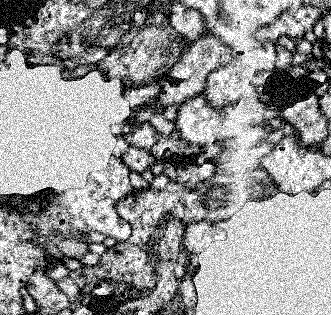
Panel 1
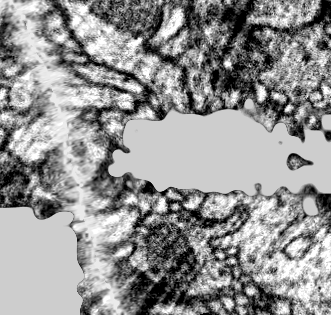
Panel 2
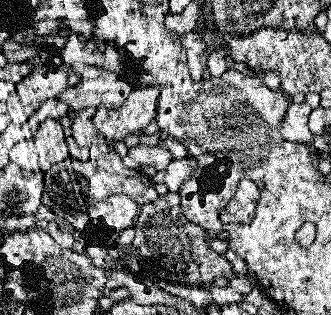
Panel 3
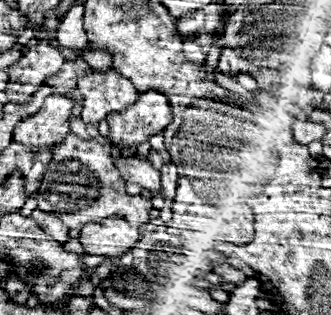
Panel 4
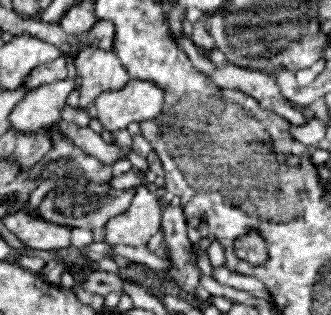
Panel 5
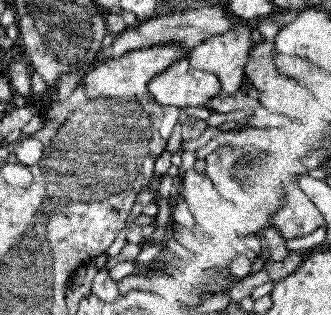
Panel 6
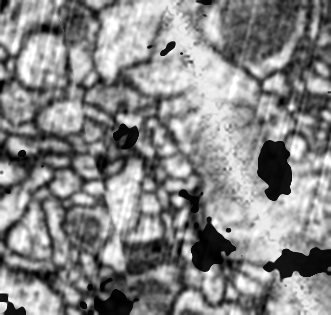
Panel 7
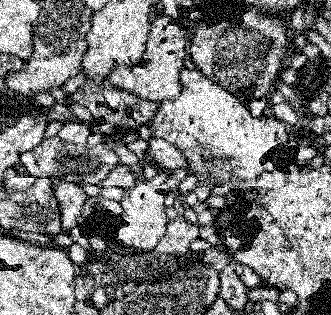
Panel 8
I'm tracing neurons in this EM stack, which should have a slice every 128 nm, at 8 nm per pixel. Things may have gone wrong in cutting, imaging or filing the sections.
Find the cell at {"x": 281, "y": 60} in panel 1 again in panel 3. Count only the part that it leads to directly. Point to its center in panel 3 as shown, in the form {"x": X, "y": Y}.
{"x": 14, "y": 53}

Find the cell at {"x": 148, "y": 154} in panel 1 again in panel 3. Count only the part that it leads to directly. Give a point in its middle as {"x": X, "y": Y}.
{"x": 159, "y": 159}

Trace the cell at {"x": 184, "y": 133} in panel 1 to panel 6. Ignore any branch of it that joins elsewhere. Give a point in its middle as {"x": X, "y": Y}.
{"x": 177, "y": 86}

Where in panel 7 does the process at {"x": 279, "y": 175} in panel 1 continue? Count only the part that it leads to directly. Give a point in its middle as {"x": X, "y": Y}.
{"x": 76, "y": 28}

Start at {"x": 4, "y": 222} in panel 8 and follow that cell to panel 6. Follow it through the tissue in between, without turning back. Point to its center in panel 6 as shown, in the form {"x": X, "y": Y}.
{"x": 299, "y": 219}

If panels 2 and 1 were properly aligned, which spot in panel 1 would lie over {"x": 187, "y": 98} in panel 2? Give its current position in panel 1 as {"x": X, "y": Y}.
{"x": 152, "y": 66}

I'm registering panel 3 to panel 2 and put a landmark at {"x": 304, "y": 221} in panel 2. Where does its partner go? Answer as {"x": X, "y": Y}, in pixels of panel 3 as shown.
{"x": 306, "y": 206}

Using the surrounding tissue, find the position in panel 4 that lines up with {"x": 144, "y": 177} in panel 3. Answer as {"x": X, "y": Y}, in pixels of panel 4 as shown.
{"x": 148, "y": 203}

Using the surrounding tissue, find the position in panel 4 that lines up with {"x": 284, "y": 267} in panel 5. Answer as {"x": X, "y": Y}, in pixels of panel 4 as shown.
{"x": 267, "y": 249}

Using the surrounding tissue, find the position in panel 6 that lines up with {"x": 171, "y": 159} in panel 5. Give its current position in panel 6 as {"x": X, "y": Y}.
{"x": 151, "y": 152}

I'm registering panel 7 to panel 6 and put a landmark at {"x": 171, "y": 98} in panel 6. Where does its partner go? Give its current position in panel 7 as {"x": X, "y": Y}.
{"x": 162, "y": 97}

